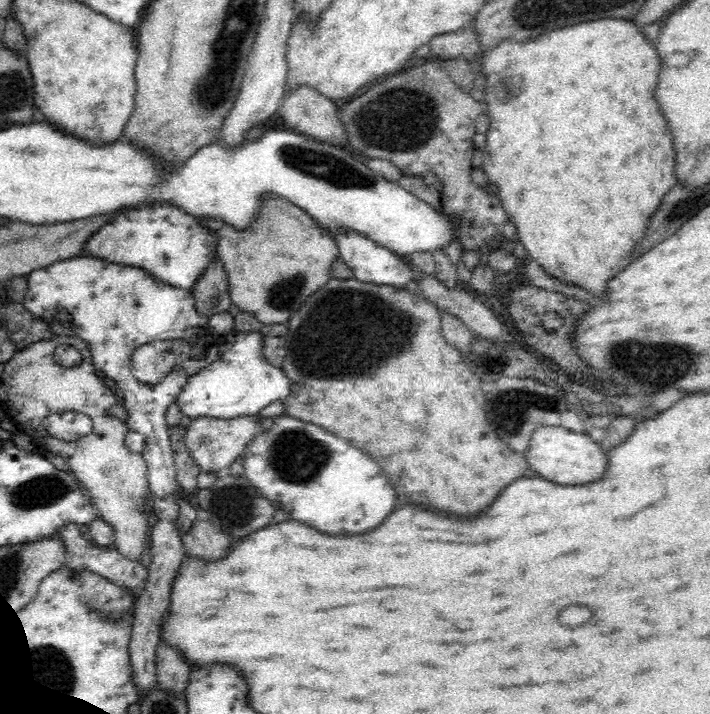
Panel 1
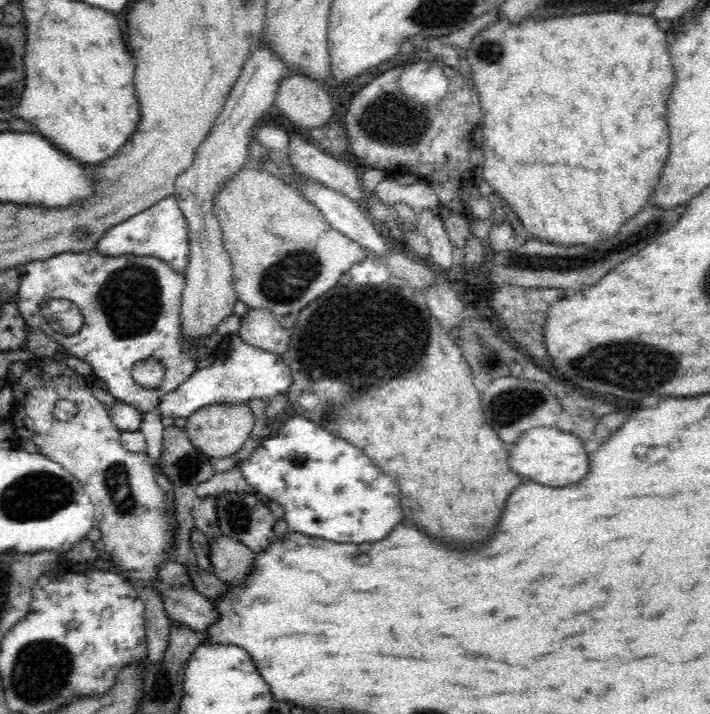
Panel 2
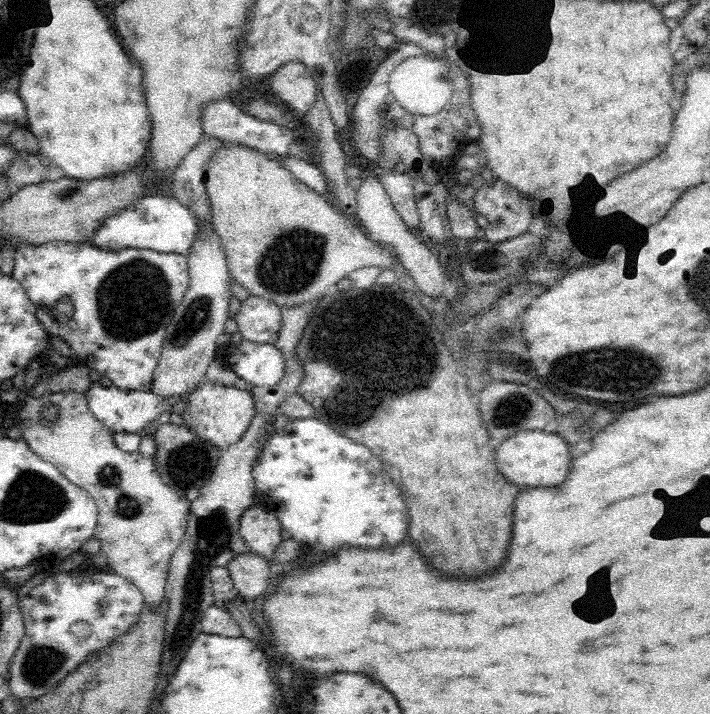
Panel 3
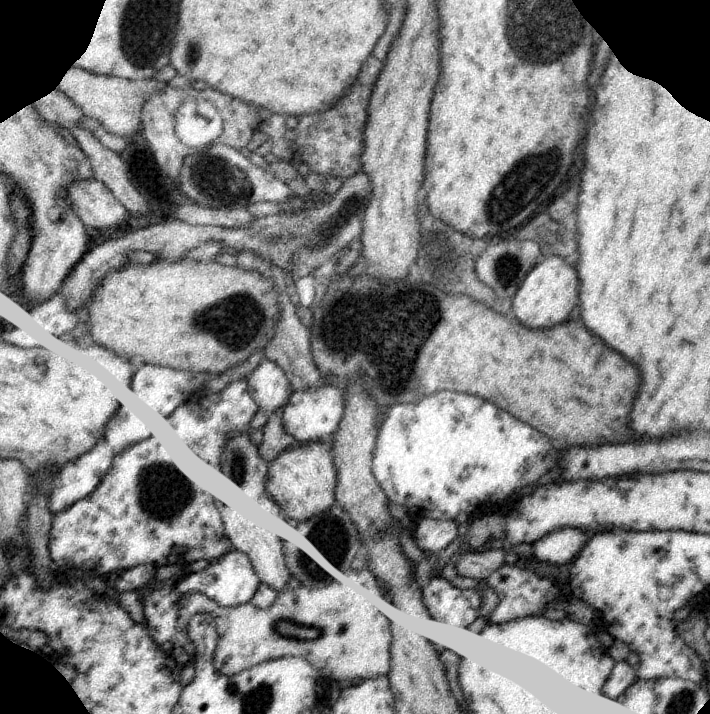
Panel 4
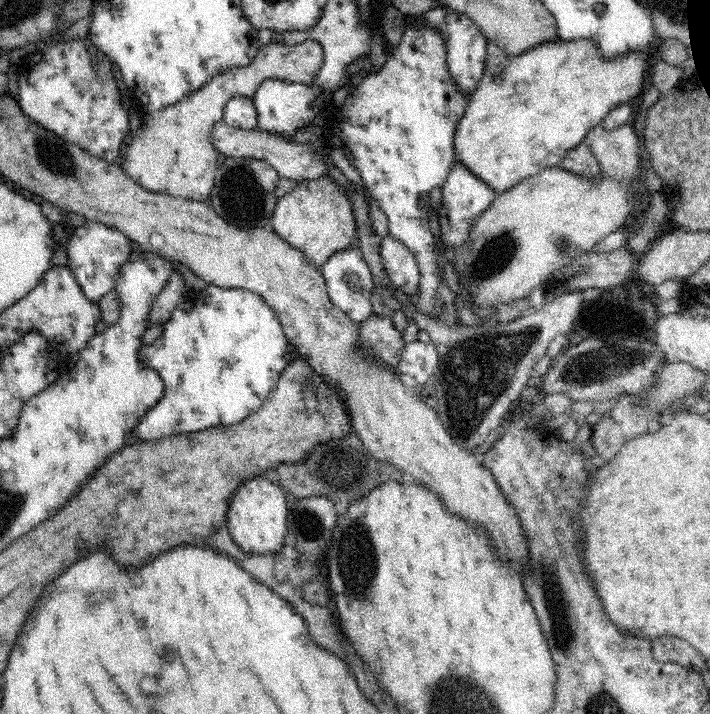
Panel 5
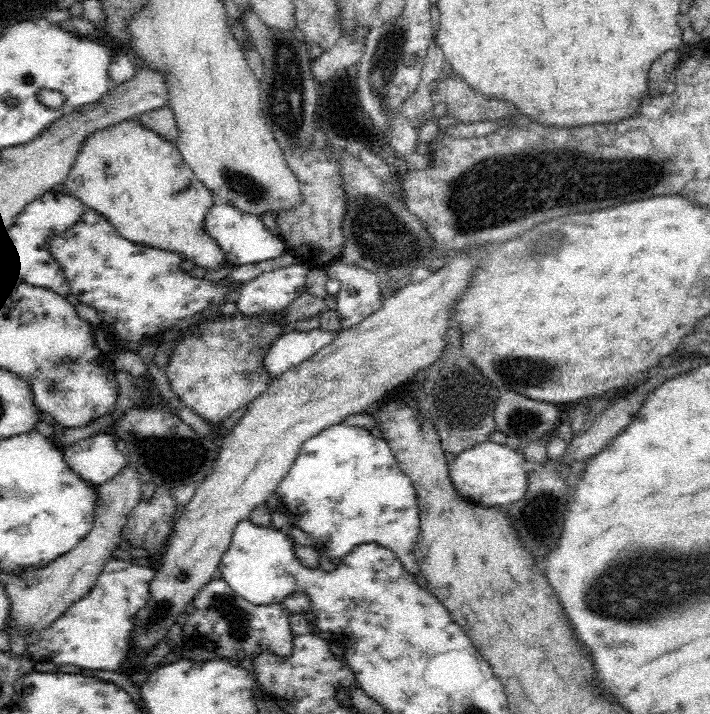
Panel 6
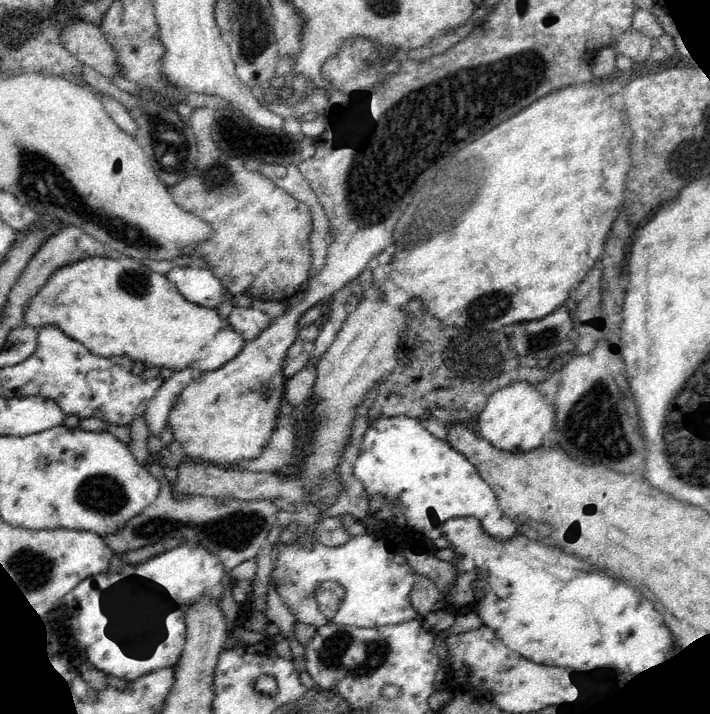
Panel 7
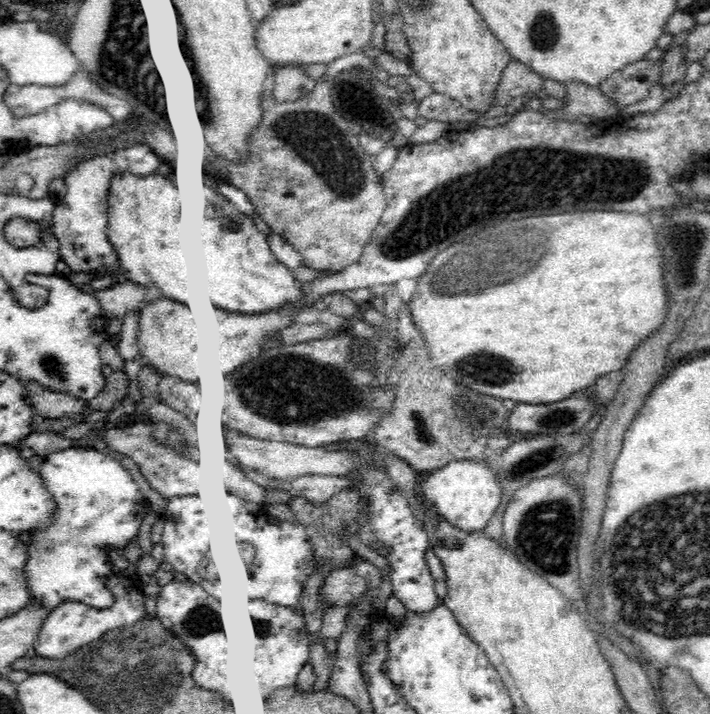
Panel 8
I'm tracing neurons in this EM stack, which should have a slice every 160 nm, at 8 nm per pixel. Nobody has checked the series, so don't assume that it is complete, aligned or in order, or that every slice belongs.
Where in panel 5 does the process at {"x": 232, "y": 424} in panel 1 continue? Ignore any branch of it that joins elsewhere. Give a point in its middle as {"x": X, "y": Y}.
{"x": 305, "y": 220}

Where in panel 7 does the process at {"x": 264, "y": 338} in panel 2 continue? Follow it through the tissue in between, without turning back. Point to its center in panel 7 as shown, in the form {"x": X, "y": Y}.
{"x": 250, "y": 322}

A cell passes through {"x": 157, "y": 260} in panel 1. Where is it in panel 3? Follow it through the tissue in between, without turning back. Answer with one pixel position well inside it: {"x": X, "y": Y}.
{"x": 161, "y": 223}

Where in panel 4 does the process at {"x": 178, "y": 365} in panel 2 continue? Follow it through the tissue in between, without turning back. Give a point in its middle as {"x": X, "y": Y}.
{"x": 153, "y": 504}

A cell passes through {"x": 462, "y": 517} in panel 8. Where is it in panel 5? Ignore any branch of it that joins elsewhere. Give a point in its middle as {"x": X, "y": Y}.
{"x": 257, "y": 518}

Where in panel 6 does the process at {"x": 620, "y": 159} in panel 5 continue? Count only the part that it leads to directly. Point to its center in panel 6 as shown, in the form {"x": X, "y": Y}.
{"x": 21, "y": 174}

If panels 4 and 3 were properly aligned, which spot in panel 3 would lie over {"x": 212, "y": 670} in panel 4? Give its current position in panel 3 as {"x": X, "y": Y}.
{"x": 27, "y": 452}

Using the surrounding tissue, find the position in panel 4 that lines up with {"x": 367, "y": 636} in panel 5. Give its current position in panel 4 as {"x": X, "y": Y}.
{"x": 550, "y": 147}

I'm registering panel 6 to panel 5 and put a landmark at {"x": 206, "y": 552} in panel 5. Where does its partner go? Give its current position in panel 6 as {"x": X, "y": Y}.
{"x": 536, "y": 522}

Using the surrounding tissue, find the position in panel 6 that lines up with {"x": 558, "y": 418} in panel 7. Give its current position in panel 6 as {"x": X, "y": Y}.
{"x": 510, "y": 501}

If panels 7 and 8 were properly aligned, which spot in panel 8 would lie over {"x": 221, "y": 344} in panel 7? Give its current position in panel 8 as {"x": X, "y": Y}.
{"x": 250, "y": 284}

